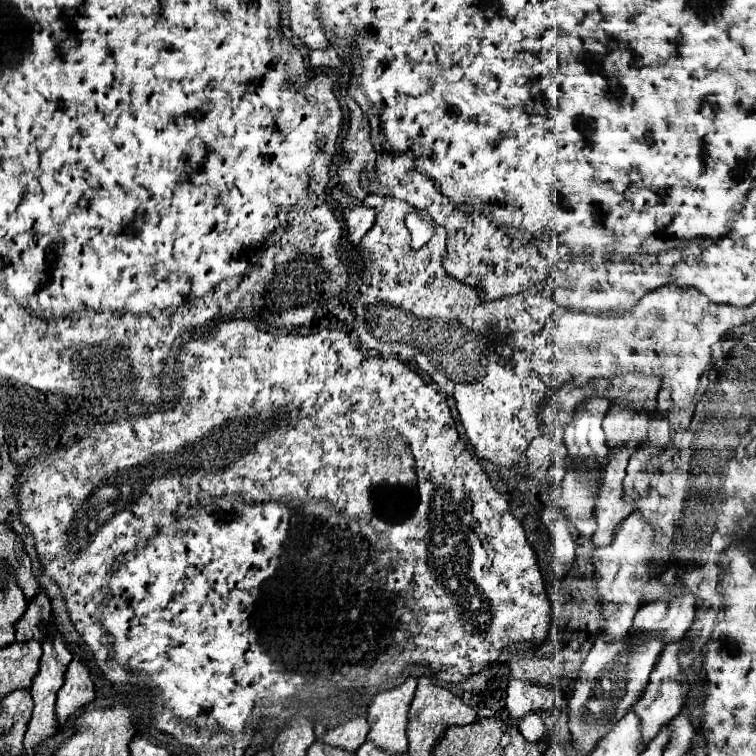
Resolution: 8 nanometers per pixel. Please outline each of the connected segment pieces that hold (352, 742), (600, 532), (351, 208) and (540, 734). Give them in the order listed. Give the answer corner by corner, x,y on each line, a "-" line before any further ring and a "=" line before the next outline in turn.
356,715
338,727
328,727
328,731
322,729
322,723
316,725
316,741
328,743
330,747
340,747
344,751
356,753
360,745
366,741
366,735
368,735
366,715
=
628,443
628,447
616,449
608,457
608,465
604,467
602,481
596,489
596,511
594,519
598,523
596,533
592,535
592,545
594,547
606,547
614,539
616,527
632,513
632,507
626,505
624,497
624,477
626,477
626,467
628,459
636,453
636,447
=
332,189
330,191
332,199
334,201
342,201
340,203
340,209
342,209
342,215
344,215
344,225
348,229
348,245
350,247
356,247
360,243
360,239
370,231
370,227
374,225
374,219
376,219
376,213
368,207
362,207
360,201
354,201
350,199
344,191
340,189
=
530,713
518,723
518,731
528,739
528,741
540,741
546,737
546,723
542,713

